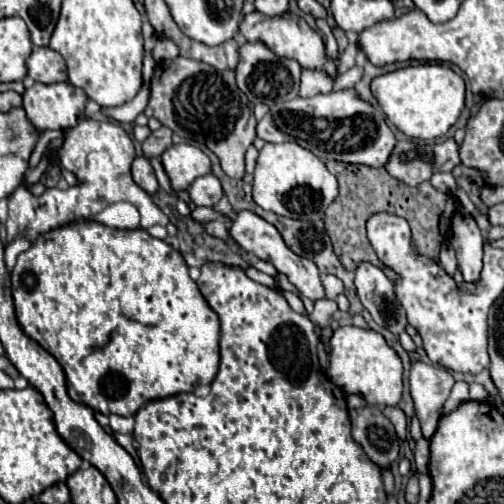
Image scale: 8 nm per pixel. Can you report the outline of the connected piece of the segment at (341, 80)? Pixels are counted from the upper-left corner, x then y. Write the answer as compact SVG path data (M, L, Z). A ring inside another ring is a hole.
M355 65L353 69L349 69L347 73L343 73L341 77L337 77L335 81L335 87L333 89L345 89L345 87L353 87L359 79L363 77L363 67Z

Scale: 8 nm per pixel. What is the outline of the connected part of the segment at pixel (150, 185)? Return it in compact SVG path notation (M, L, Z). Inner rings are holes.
M137 157L137 159L133 161L133 169L131 169L131 173L133 173L135 183L137 183L141 189L145 189L149 195L153 195L153 193L157 191L159 185L157 185L153 167L151 167L151 163L149 163L145 157Z

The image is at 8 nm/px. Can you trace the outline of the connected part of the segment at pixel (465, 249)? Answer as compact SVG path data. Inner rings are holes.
M467 213L455 215L451 227L451 245L457 253L457 263L467 283L477 283L483 263L483 233L479 231L475 219Z

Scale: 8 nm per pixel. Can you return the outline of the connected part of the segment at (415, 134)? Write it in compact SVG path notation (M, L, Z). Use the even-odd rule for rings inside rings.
M423 63L375 77L371 91L387 119L413 139L429 141L443 137L457 123L465 107L465 81L455 71L439 63Z

